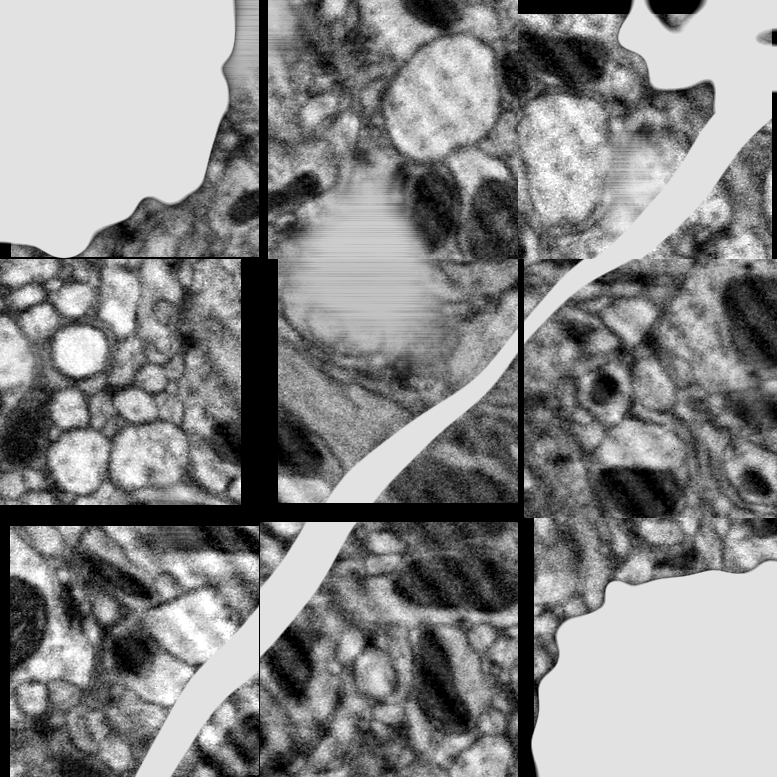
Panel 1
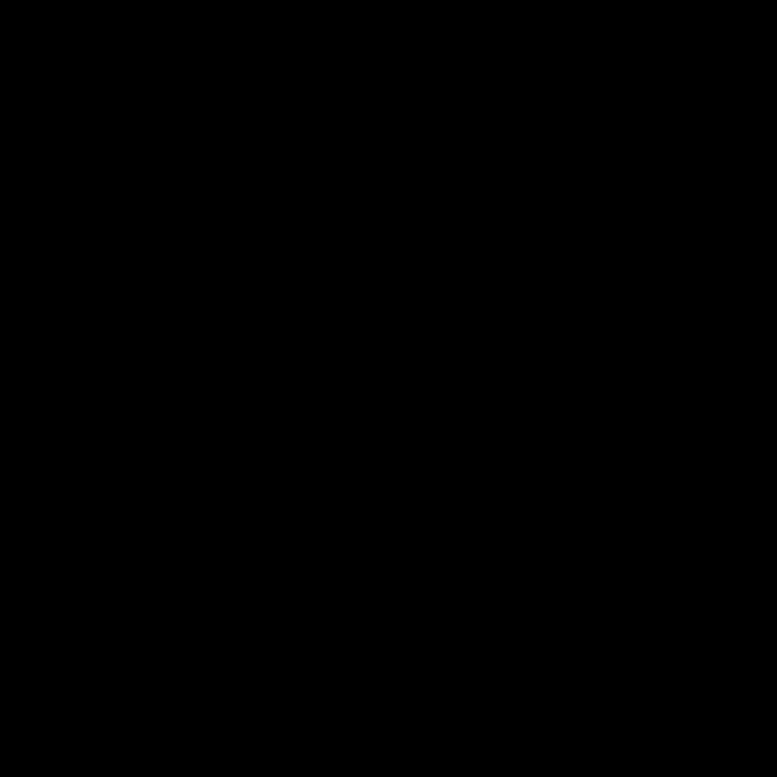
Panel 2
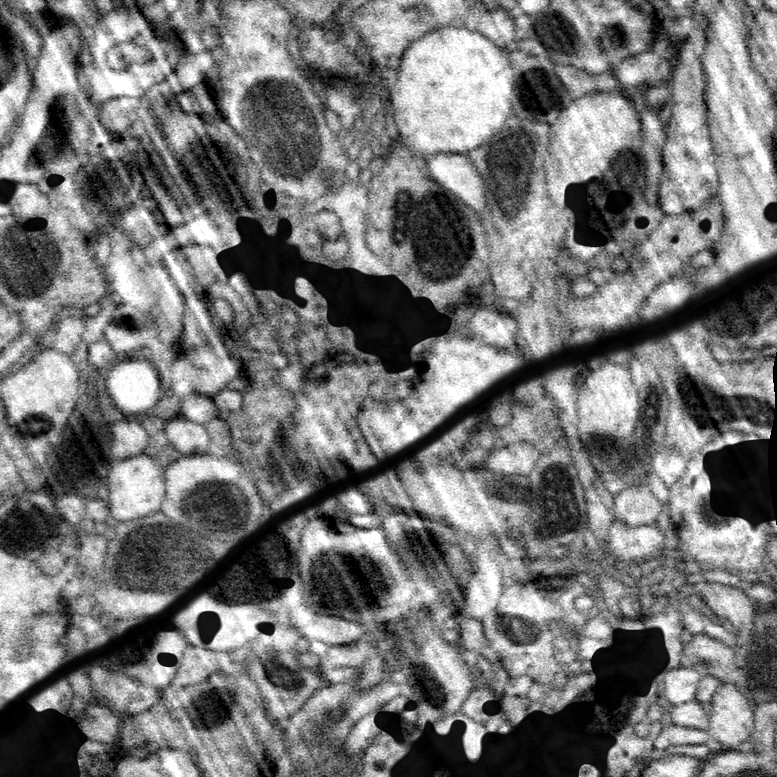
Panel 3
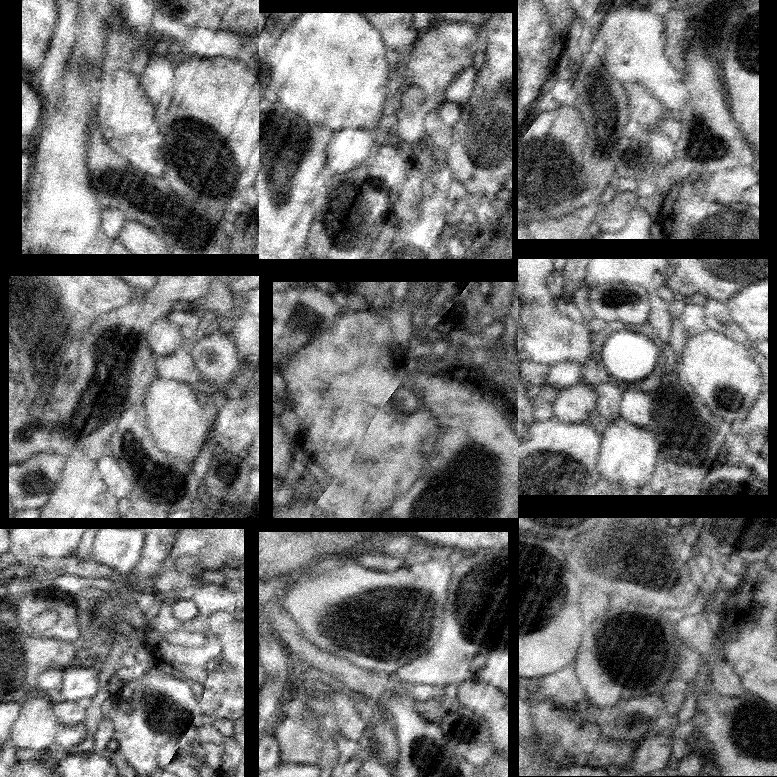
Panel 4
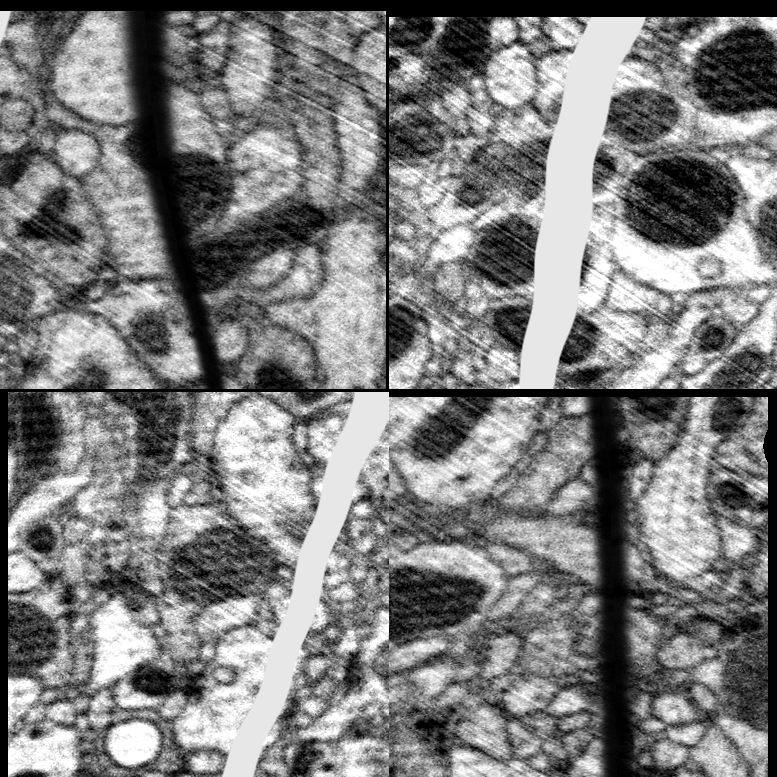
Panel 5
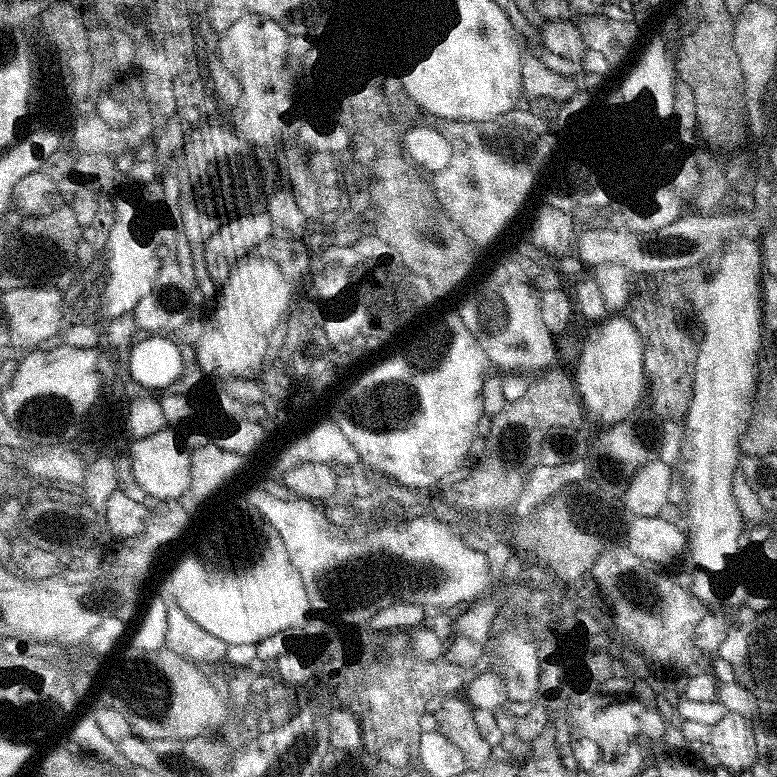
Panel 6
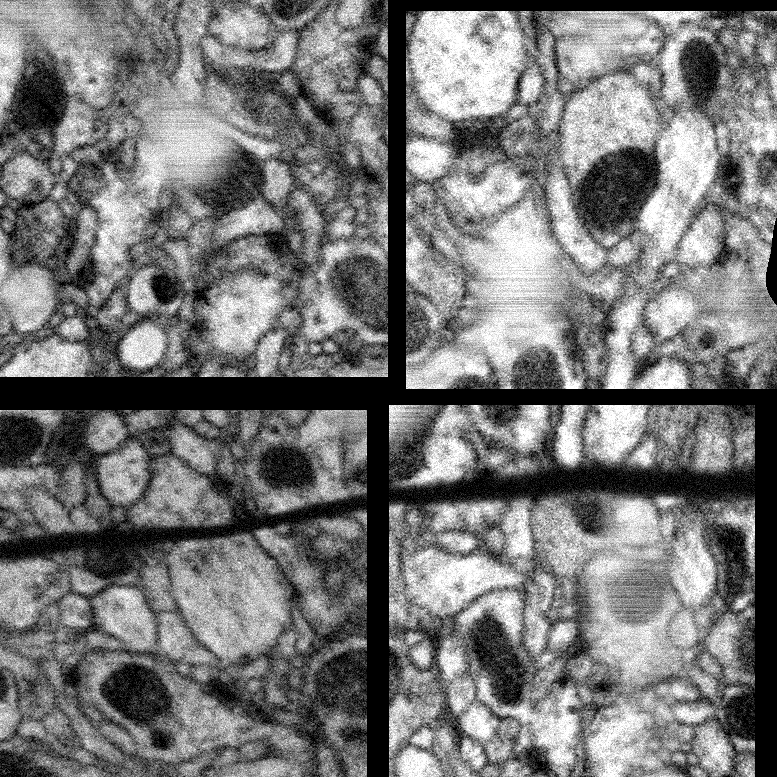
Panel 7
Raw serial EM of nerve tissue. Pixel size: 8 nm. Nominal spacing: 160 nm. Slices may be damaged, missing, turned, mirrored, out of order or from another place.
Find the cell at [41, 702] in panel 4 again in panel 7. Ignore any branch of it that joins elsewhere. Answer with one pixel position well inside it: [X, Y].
[714, 752]

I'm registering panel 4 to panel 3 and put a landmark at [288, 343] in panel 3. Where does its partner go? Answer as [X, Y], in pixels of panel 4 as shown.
[504, 361]

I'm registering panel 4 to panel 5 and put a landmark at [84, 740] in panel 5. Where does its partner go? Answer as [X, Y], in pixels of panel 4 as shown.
[671, 345]

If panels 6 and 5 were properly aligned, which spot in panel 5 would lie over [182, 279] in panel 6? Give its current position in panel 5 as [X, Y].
[170, 653]

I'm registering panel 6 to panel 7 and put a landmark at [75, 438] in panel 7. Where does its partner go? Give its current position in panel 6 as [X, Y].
[113, 417]

